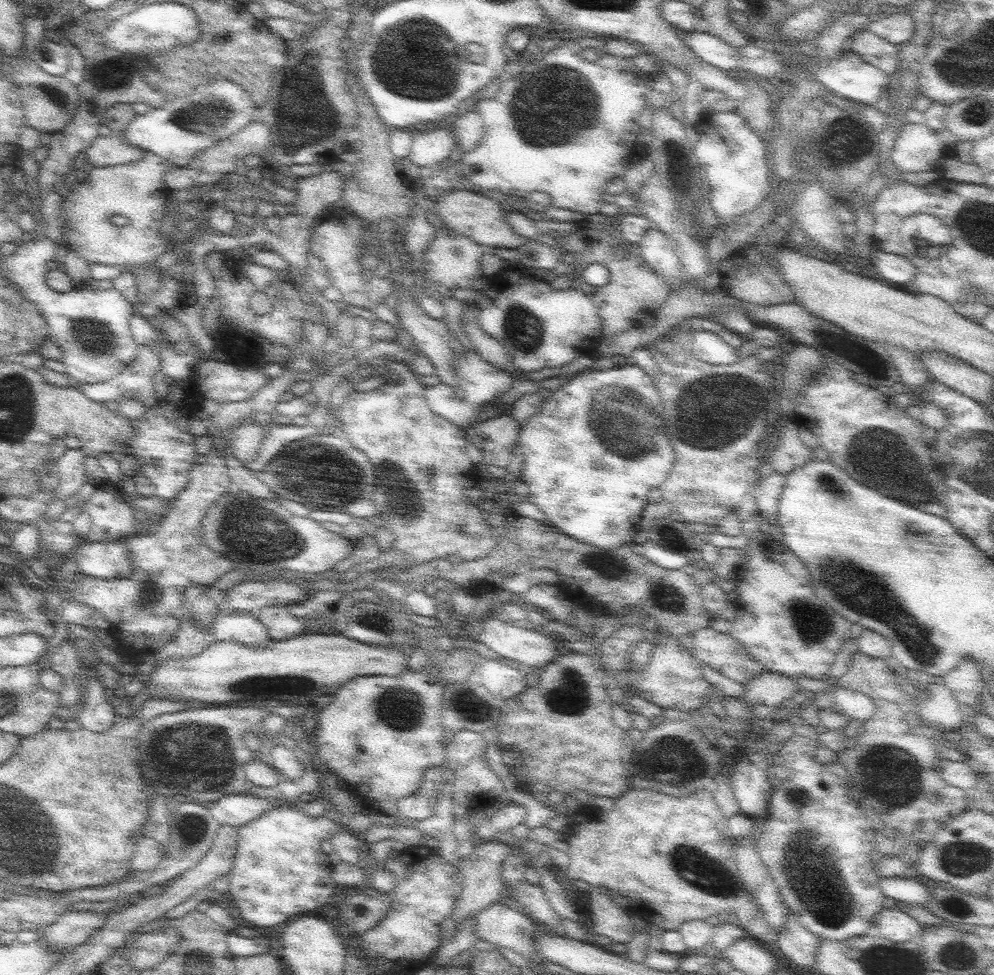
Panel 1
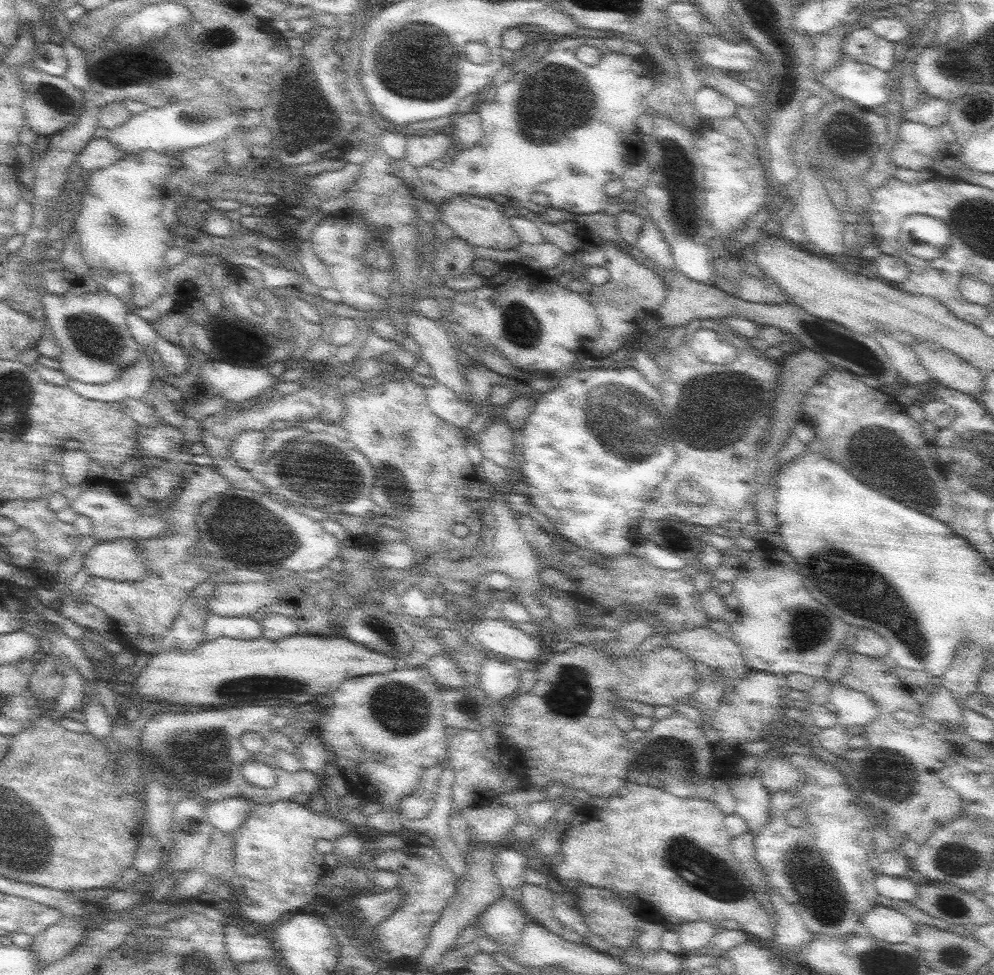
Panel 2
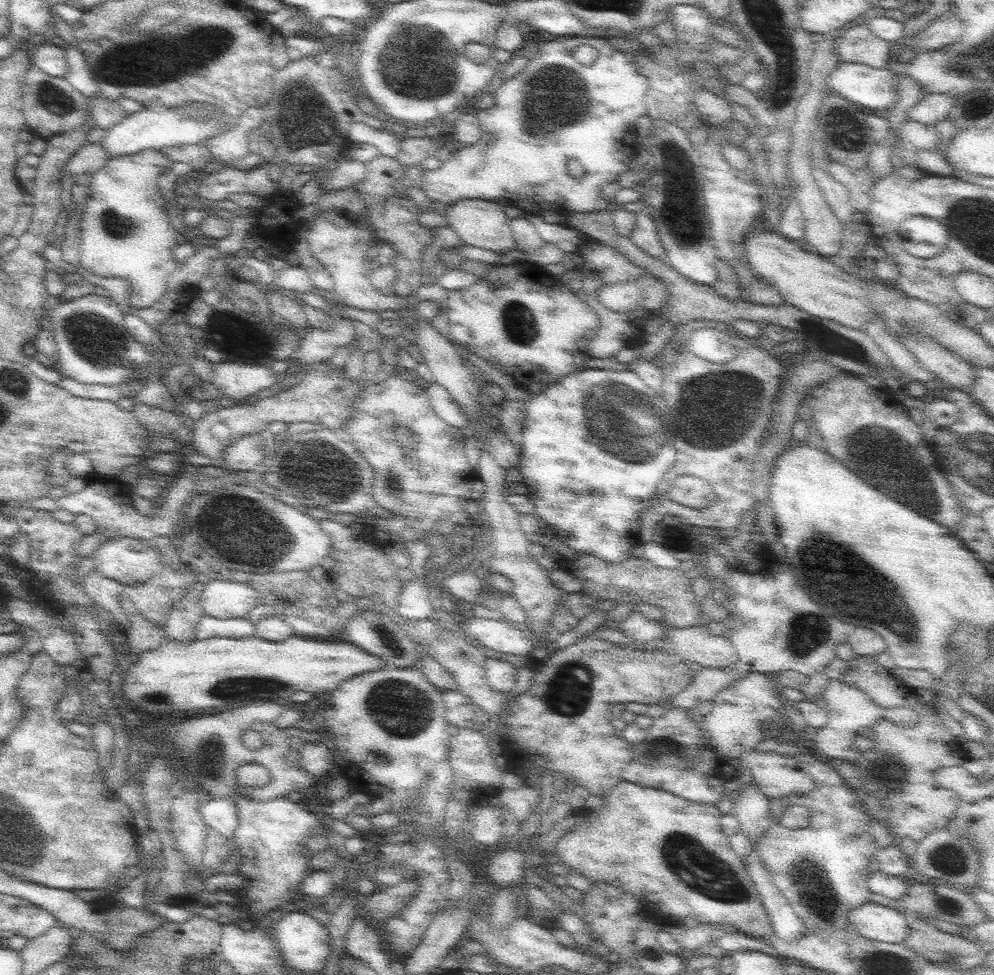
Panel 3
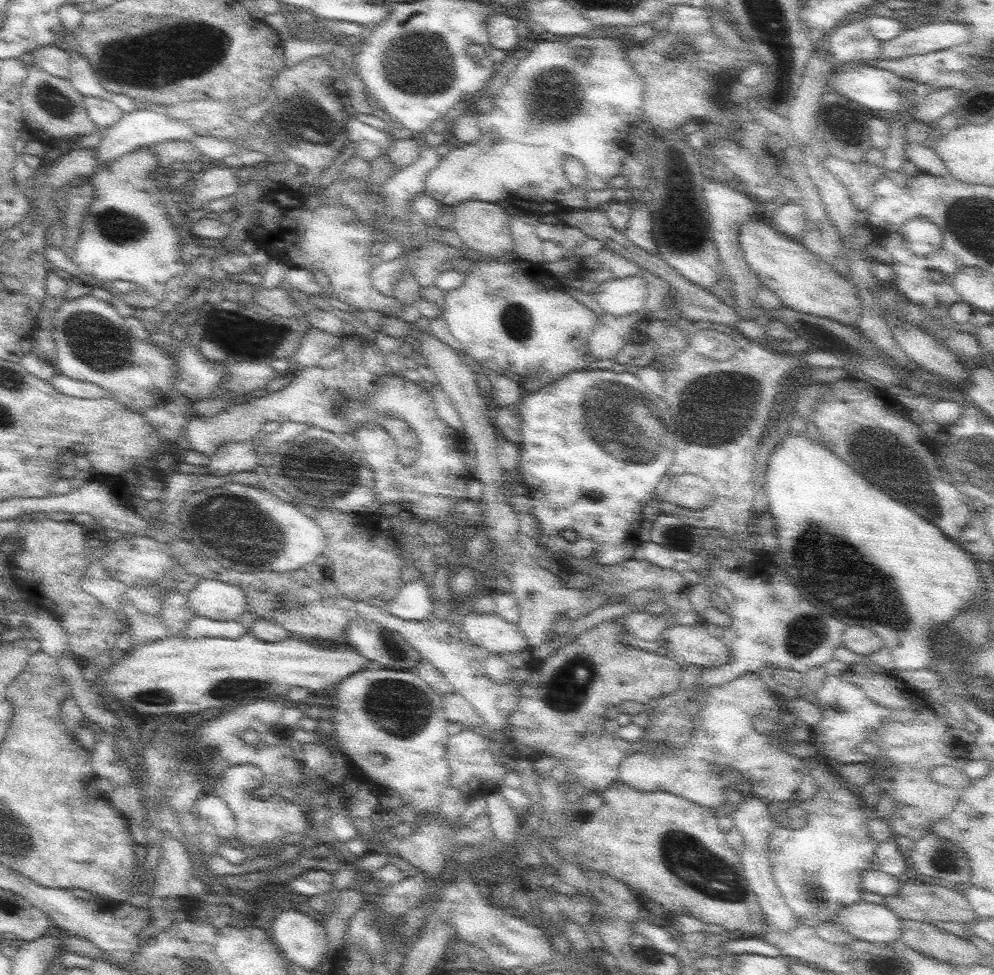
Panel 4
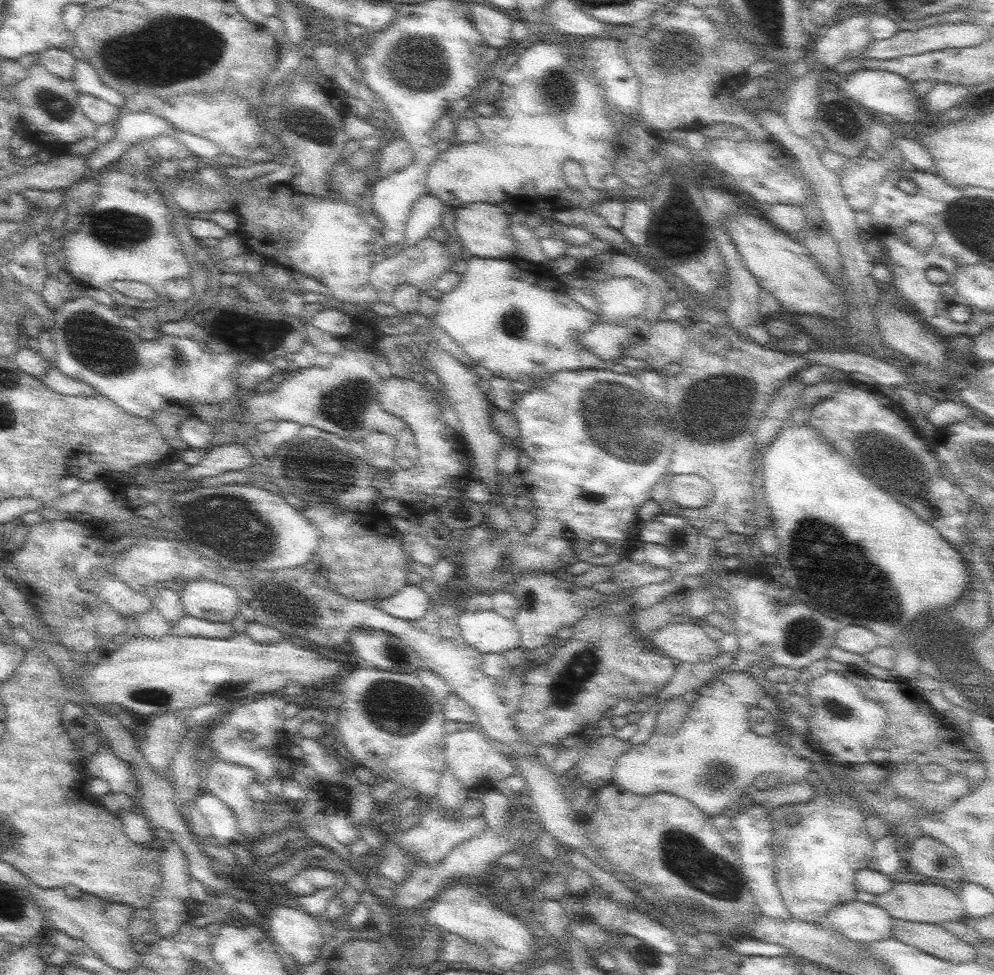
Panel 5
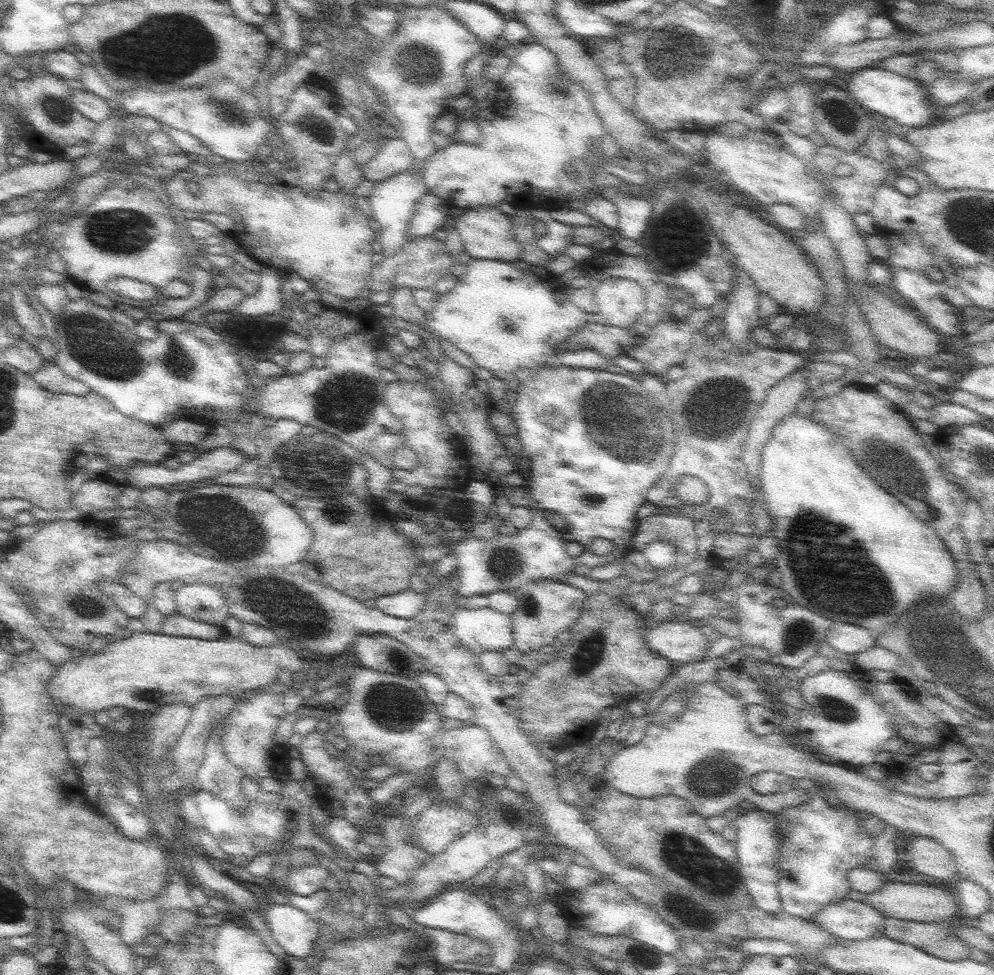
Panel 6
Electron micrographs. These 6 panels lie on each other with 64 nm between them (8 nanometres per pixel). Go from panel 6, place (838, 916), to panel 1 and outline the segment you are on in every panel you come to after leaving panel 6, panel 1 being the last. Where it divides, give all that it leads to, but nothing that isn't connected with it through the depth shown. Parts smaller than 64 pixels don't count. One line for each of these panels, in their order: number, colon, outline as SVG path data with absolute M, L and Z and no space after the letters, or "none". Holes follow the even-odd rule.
1: M883 908L871 922L873 922L873 930L877 930L879 936L895 944L923 936L923 926L903 910Z
2: M877 904L861 914L861 930L865 930L875 940L903 944L913 938L915 924L905 914Z
3: M865 902L863 906L849 910L847 924L849 928L857 930L863 938L887 944L905 942L909 932L907 918L901 912L873 902Z
4: M859 900L851 906L841 908L831 922L853 934L857 940L877 946L901 938L901 920L883 904L869 904Z
5: M851 900L829 910L823 924L829 924L851 942L865 944L891 938L891 920L881 906Z

